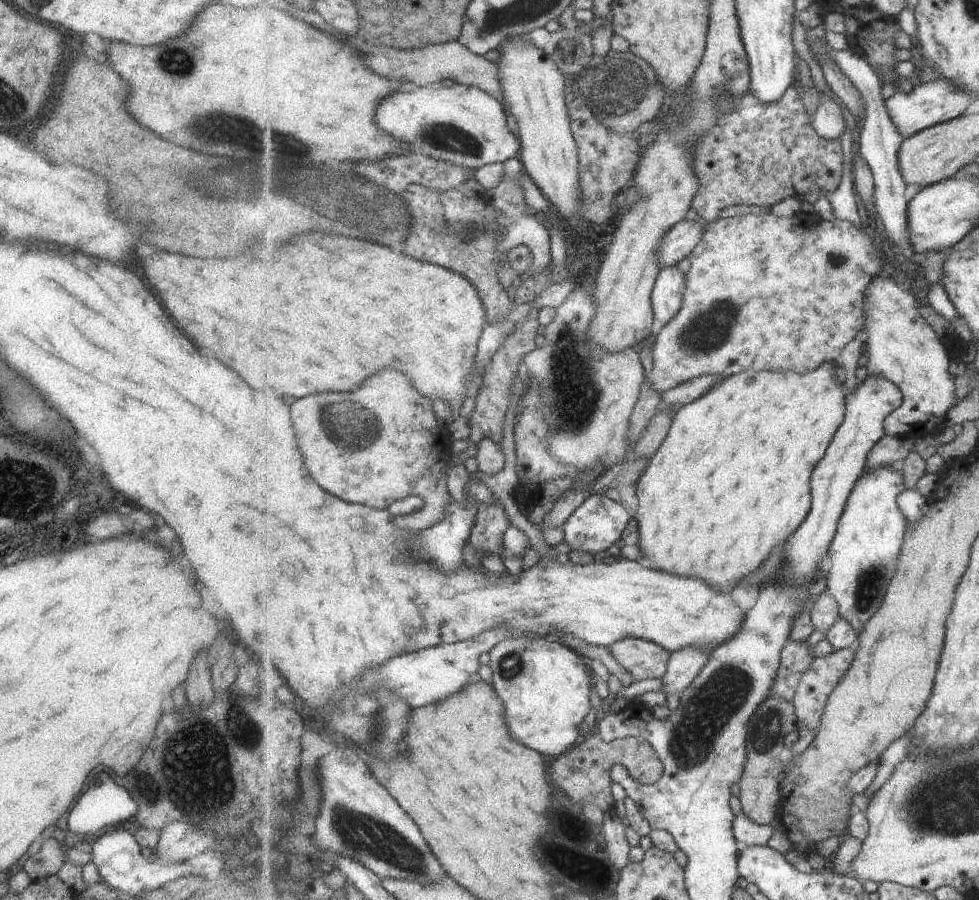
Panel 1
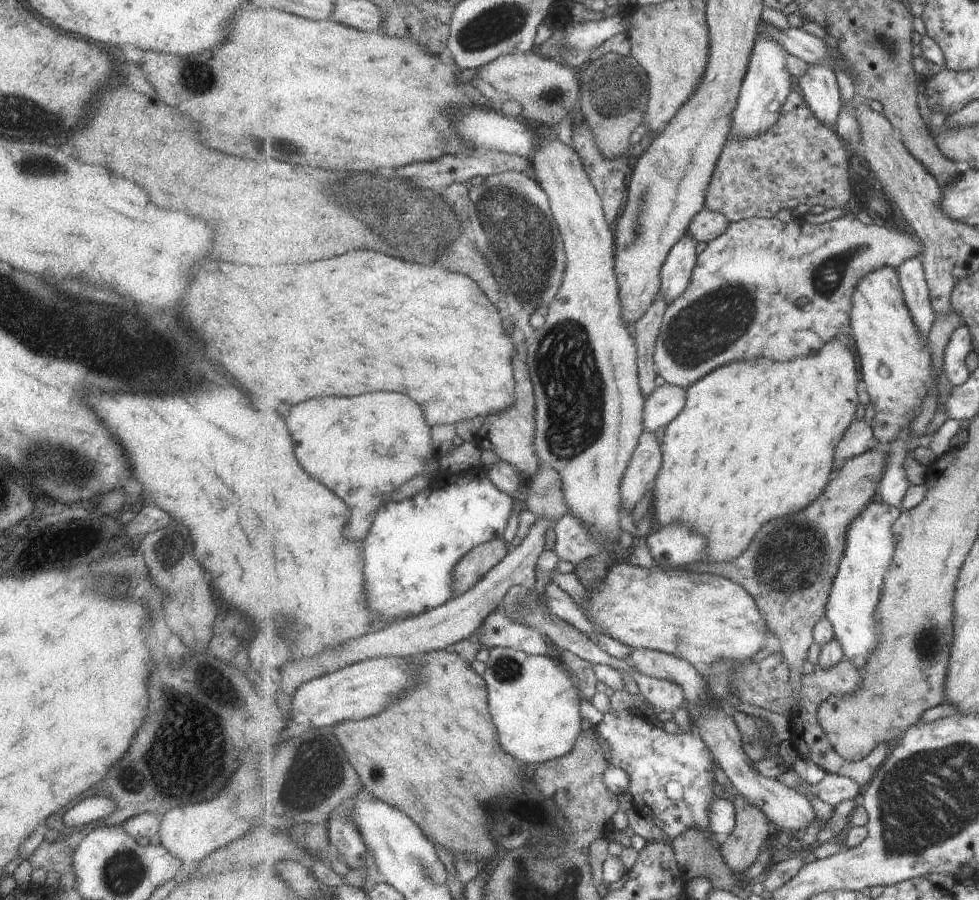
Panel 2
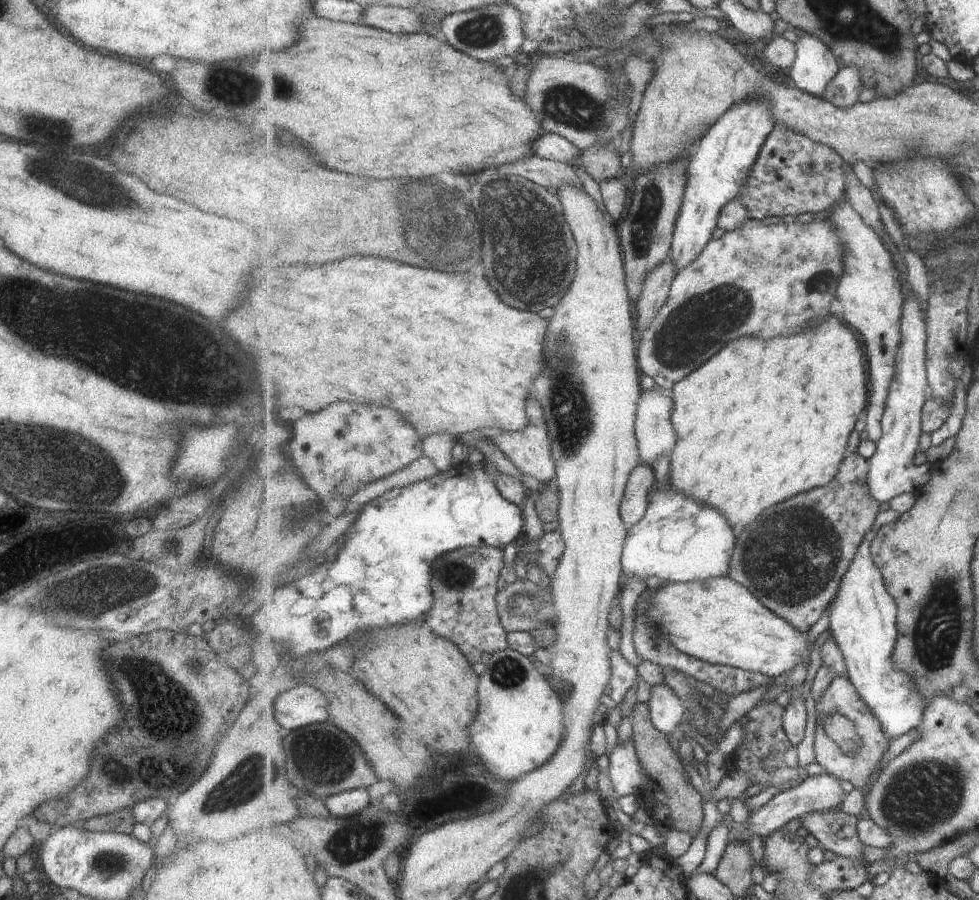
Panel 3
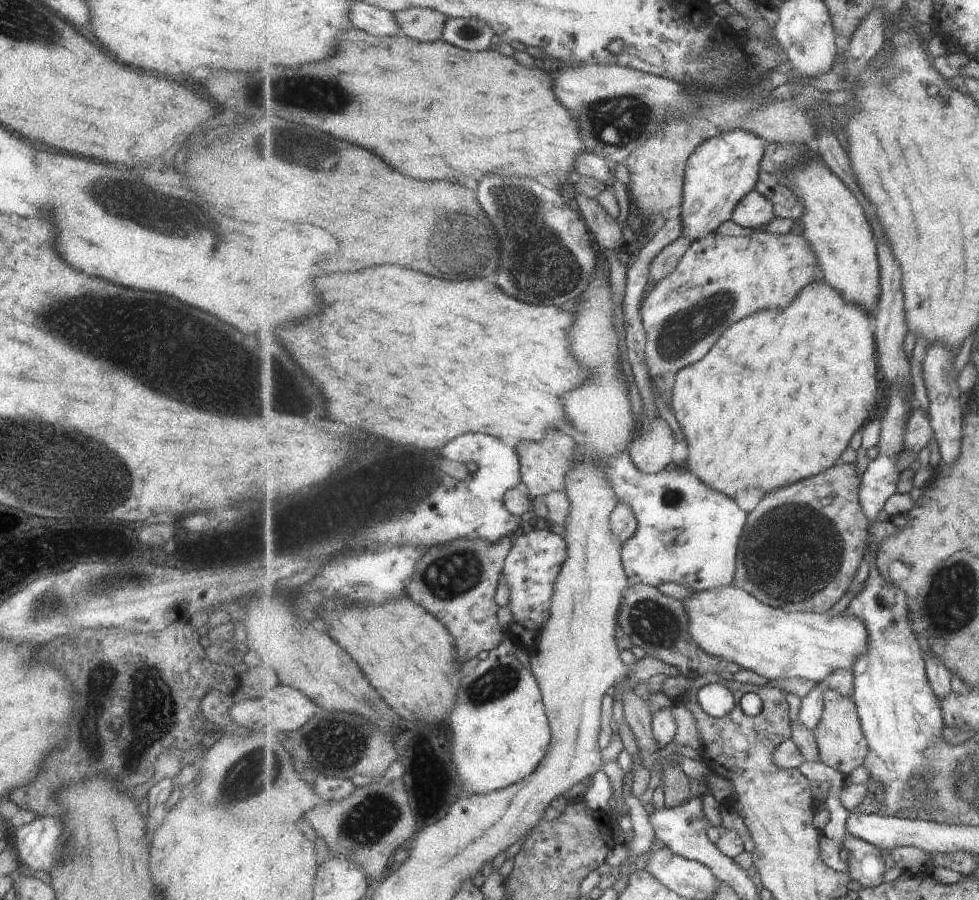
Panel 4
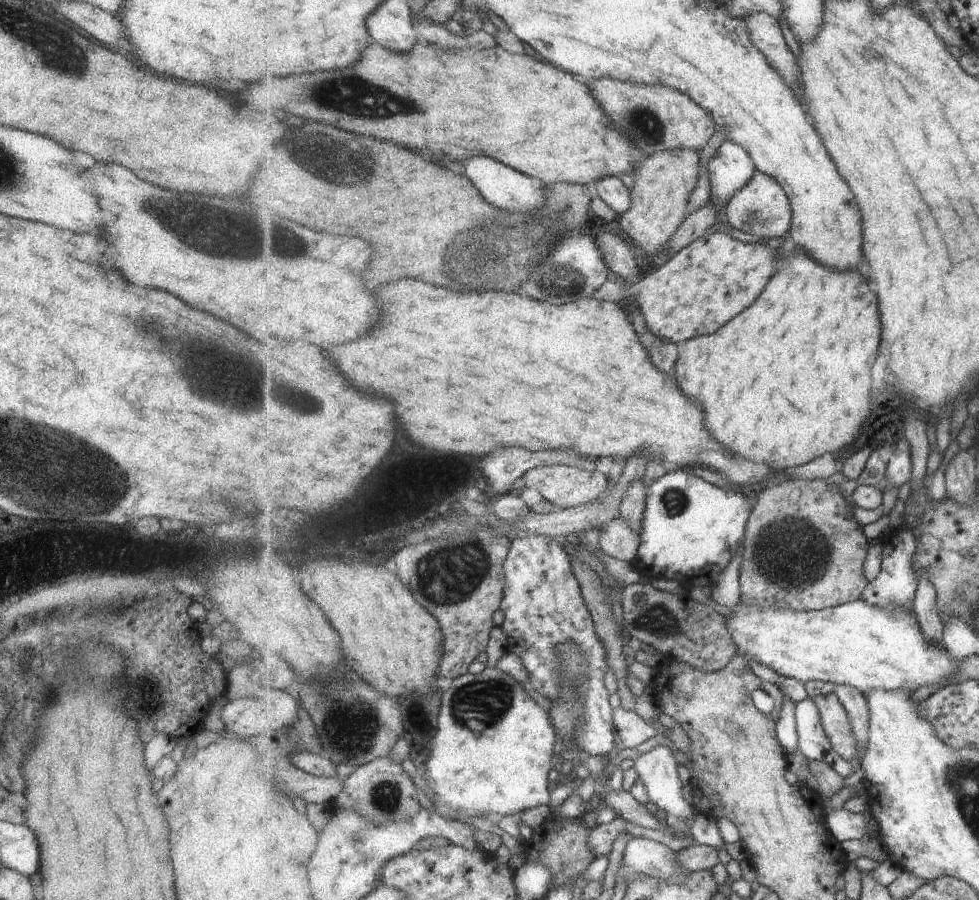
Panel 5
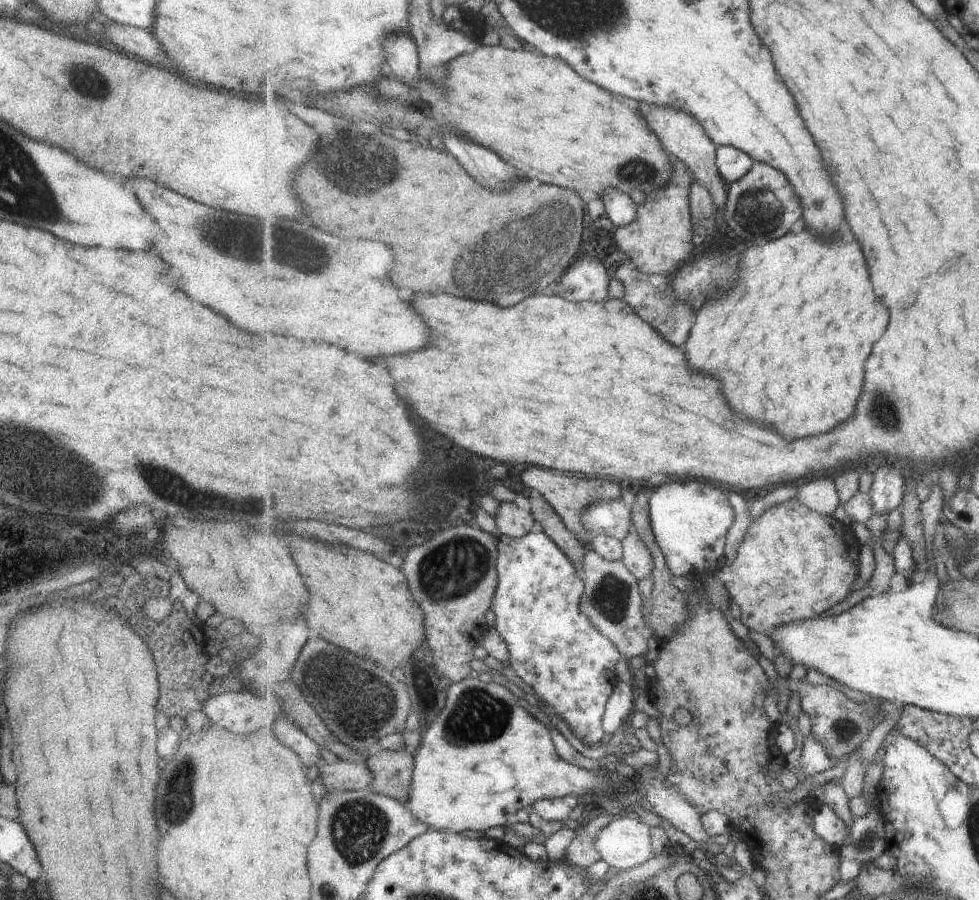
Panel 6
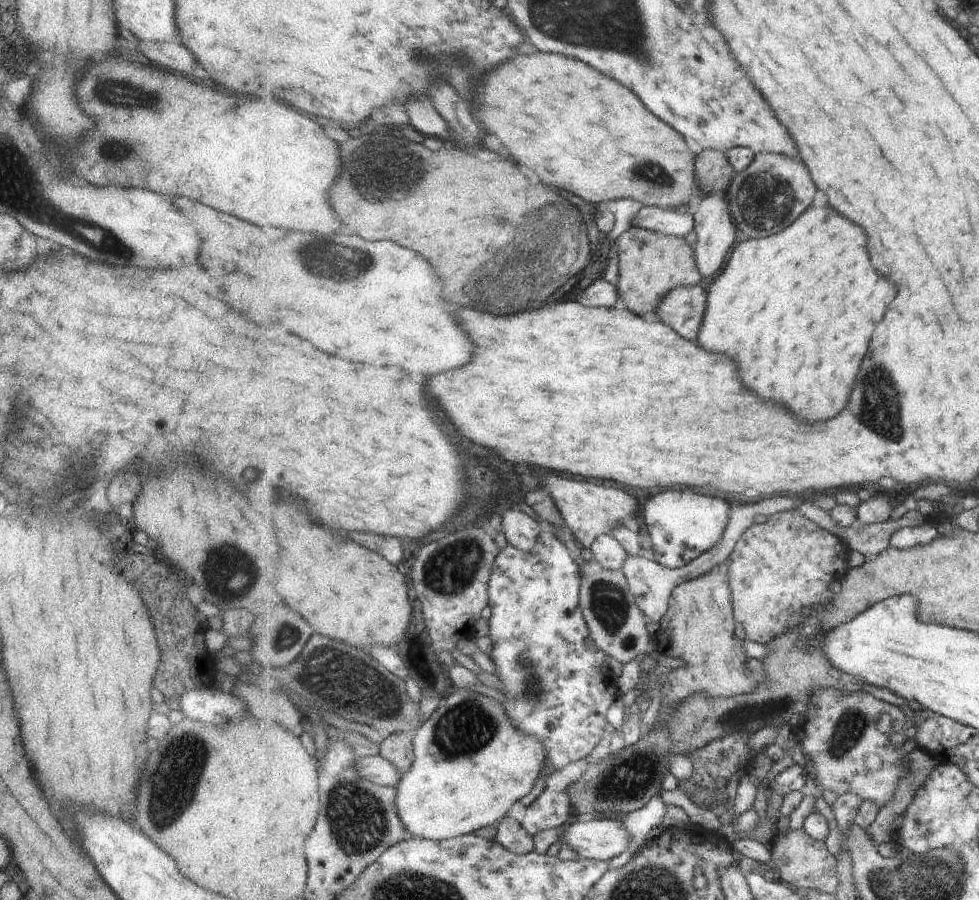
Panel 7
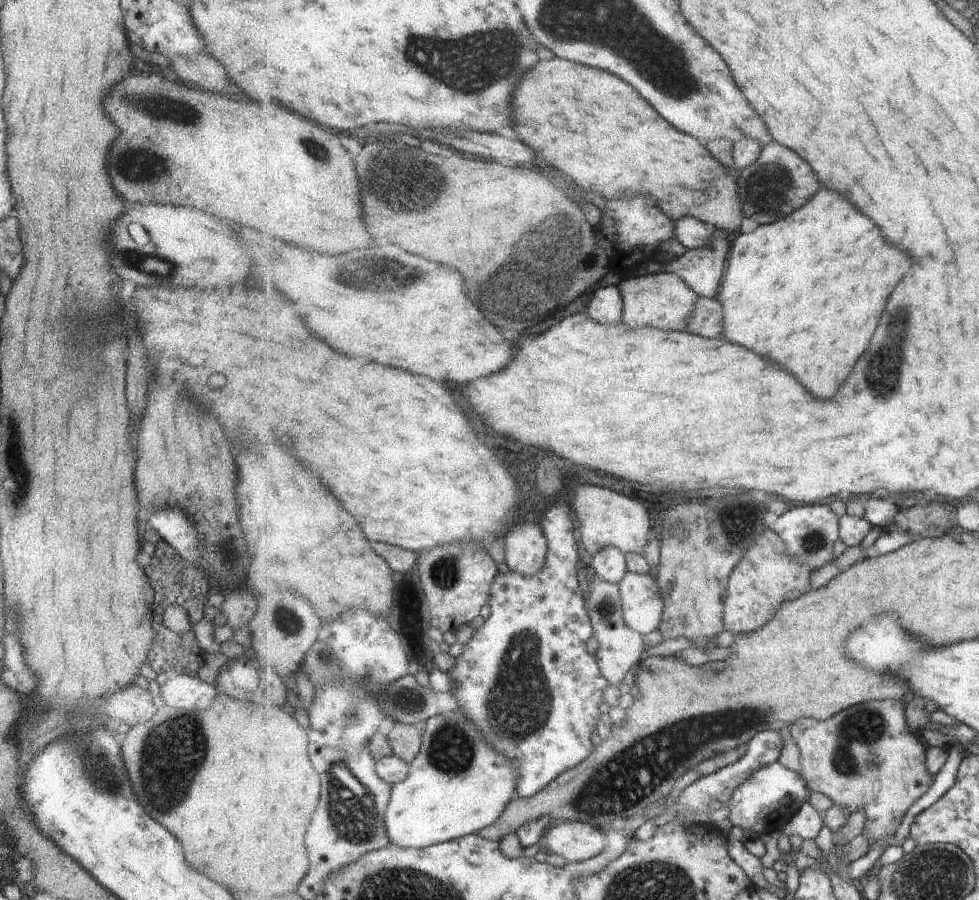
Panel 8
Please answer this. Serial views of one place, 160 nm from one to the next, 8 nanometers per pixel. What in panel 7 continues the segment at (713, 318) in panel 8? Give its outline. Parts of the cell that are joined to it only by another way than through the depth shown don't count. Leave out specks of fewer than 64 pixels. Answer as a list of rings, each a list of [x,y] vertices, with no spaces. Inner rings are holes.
[[[698,285],[670,290],[661,300],[656,317],[685,340],[696,341],[707,306],[707,294]]]

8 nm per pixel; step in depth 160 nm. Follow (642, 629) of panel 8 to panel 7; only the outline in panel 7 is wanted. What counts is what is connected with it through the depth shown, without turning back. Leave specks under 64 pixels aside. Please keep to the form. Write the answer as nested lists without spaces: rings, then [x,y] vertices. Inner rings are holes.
[[[749,498],[749,506],[745,506],[743,510],[735,507],[728,522],[728,528],[725,529],[724,536],[719,541],[719,544],[681,568],[670,569],[655,560],[644,557],[642,554],[637,556],[629,555],[623,565],[622,571],[627,575],[634,594],[631,602],[639,606],[640,610],[644,612],[644,615],[650,618],[652,622],[661,622],[669,610],[673,589],[680,584],[706,575],[710,570],[713,570],[719,565],[725,565],[729,561],[731,554],[733,554],[741,536],[745,534],[745,531],[750,526],[755,524],[753,518],[755,518],[755,514],[759,514],[759,508],[761,508],[759,506],[759,498],[757,498],[757,504],[751,504],[751,499]]]

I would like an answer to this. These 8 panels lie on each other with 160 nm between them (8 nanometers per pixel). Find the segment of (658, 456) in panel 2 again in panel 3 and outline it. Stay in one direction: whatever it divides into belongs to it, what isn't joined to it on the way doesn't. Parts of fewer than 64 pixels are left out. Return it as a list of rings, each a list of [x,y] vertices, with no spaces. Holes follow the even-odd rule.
[[[639,463],[630,474],[621,503],[621,516],[626,527],[639,524],[650,503],[651,488],[655,487],[653,468],[649,463]]]

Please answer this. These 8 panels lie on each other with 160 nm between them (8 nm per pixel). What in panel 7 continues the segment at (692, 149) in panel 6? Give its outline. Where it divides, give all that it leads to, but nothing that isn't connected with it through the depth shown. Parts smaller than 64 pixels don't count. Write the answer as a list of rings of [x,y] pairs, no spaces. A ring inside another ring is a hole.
[[[727,193],[706,195],[703,200],[694,205],[694,209],[697,238],[693,247],[699,270],[705,278],[709,278],[709,276],[715,276],[723,268],[727,260],[725,256],[733,250],[737,242],[737,227],[730,213]]]

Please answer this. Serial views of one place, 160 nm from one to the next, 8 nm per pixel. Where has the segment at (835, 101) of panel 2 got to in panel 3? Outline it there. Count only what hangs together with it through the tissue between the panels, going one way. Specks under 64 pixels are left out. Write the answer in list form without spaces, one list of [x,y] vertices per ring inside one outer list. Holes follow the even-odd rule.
[[[805,33],[805,36],[796,38],[796,63],[790,70],[790,78],[795,82],[795,86],[803,92],[823,98],[827,92],[829,83],[842,69],[842,64],[833,54],[833,51],[820,38],[810,33]]]

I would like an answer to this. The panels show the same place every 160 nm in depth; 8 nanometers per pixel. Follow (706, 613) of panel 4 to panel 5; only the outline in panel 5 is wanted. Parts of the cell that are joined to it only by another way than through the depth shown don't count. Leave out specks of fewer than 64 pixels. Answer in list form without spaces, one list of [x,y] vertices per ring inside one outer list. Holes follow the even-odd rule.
[[[739,600],[735,606],[727,608],[731,614],[725,617],[726,627],[738,654],[748,660],[756,660],[780,675],[795,678],[804,685],[813,681],[848,684],[863,694],[873,689],[914,691],[926,684],[939,684],[951,678],[958,667],[945,648],[939,649],[925,640],[913,605],[905,609],[900,605],[878,607],[859,600],[818,611],[796,611],[746,605]]]

